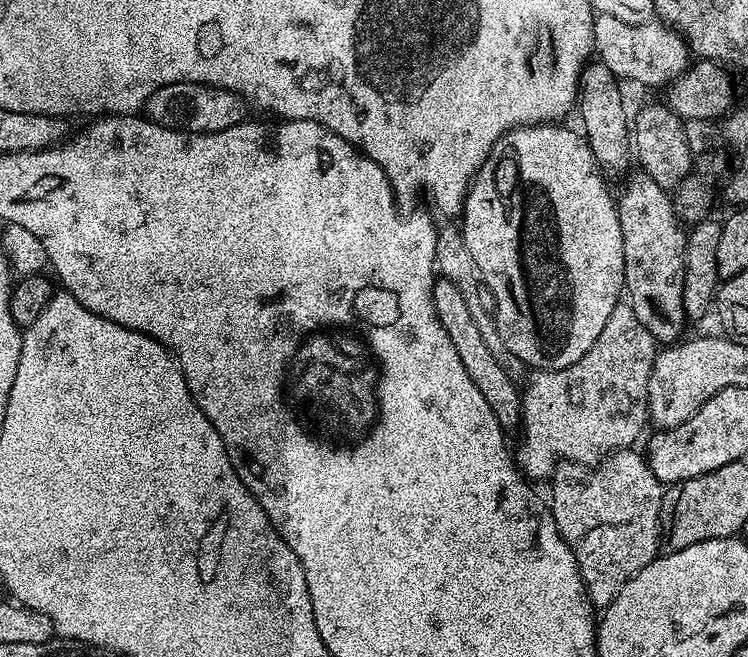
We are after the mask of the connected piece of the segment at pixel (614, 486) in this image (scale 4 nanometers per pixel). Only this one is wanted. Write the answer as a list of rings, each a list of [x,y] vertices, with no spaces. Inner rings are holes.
[[[621,450],[613,452],[601,459],[599,463],[589,470],[585,465],[574,464],[571,462],[560,462],[556,465],[555,472],[550,477],[552,488],[552,500],[550,499],[550,507],[552,509],[552,517],[558,526],[558,530],[562,534],[562,538],[566,542],[566,546],[570,546],[570,550],[574,554],[574,558],[578,562],[578,570],[580,577],[584,583],[584,588],[588,592],[588,598],[592,601],[597,609],[603,610],[608,607],[610,602],[614,602],[614,598],[618,594],[618,590],[622,590],[622,586],[634,574],[638,574],[638,570],[642,570],[648,563],[656,559],[662,548],[662,533],[660,531],[660,511],[662,510],[662,498],[664,497],[665,485],[660,483],[660,479],[656,477],[648,466],[648,461],[643,455],[640,456],[636,450]]]

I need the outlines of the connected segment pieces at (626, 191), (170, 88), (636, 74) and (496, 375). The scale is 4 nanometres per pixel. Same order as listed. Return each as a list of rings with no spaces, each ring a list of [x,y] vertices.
[[[636,173],[618,192],[616,213],[622,226],[624,287],[627,303],[632,305],[638,322],[650,330],[661,345],[668,346],[685,335],[686,317],[682,306],[682,274],[686,254],[686,228],[680,225],[672,206],[669,189],[658,186],[650,174]]]
[[[167,84],[154,94],[150,94],[144,101],[143,111],[147,119],[160,124],[163,128],[178,128],[185,132],[217,132],[226,130],[235,124],[243,124],[249,119],[249,101],[239,92],[232,92],[229,88],[212,88],[208,84]]]
[[[597,15],[593,21],[594,52],[620,82],[633,80],[648,88],[667,86],[687,72],[690,67],[690,49],[679,32],[673,32],[663,22],[627,24],[618,18]]]
[[[440,278],[433,283],[432,297],[434,298],[434,314],[438,314],[438,322],[442,322],[442,330],[450,334],[450,342],[454,342],[454,350],[458,350],[458,359],[462,366],[466,366],[466,374],[474,381],[474,386],[486,398],[490,410],[494,410],[494,418],[498,418],[501,428],[505,430],[519,429],[522,424],[522,413],[520,401],[522,399],[521,389],[516,388],[517,381],[508,375],[508,371],[500,365],[500,360],[490,354],[490,346],[482,339],[482,333],[471,316],[470,310],[466,307],[466,298],[462,290],[454,286],[454,282]]]

